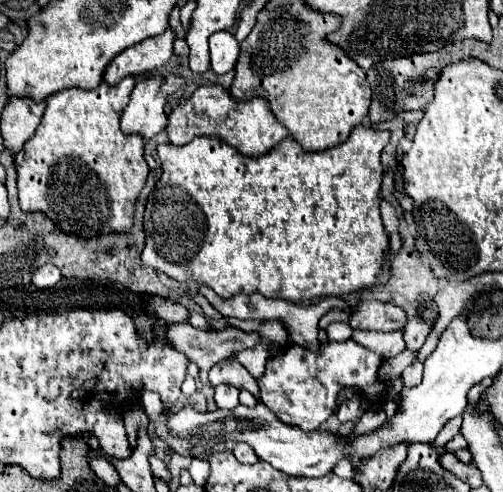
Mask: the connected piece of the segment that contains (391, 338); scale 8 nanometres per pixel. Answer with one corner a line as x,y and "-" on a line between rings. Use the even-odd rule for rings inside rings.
353,331
352,339
379,353
383,359
389,359
405,351
403,331
391,331
386,333

